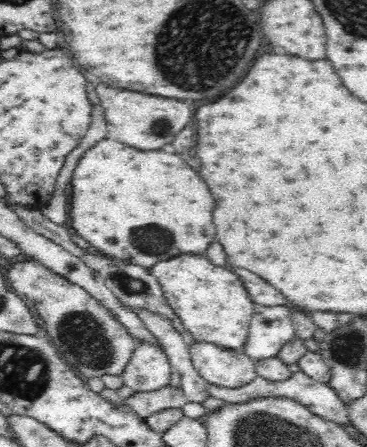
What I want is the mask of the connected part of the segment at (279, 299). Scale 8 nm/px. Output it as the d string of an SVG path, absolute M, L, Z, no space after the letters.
M232 268L232 272L242 280L243 287L246 289L250 300L252 300L255 305L280 305L291 308L286 298L284 298L280 292L276 292L270 284L266 284L260 276L254 276L252 272L248 272L248 270L244 270L244 268Z

